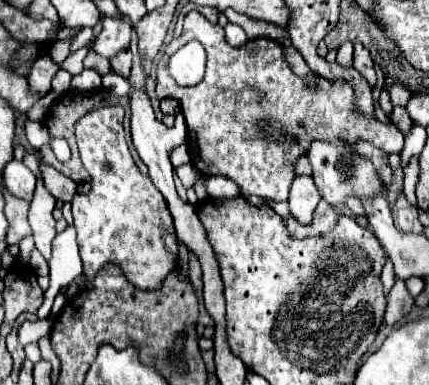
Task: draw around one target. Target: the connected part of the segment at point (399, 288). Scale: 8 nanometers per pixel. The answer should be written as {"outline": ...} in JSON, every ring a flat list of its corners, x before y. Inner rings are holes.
{"outline":[[397,280,387,296,387,312,385,312,385,324,395,324,401,320,413,306,413,296,407,292,405,280]]}

